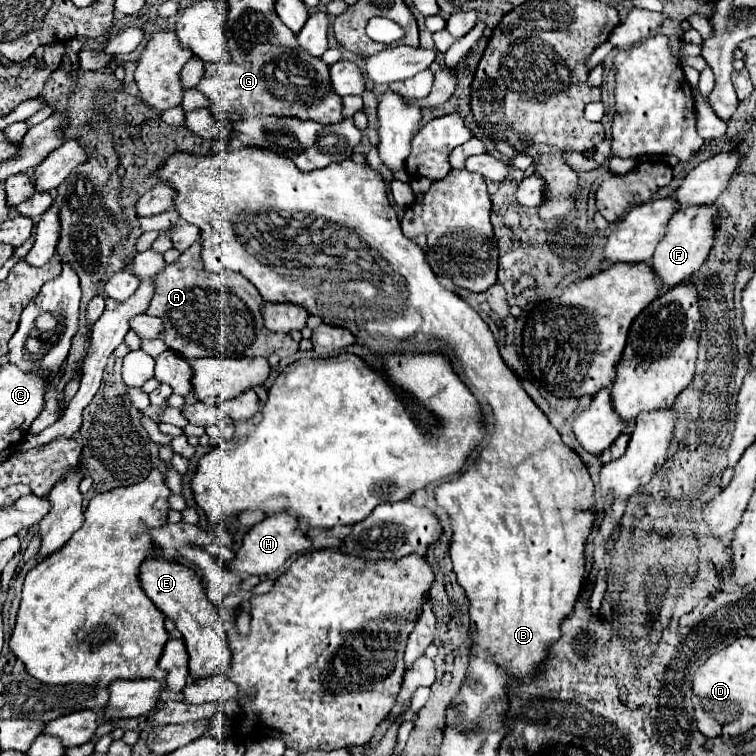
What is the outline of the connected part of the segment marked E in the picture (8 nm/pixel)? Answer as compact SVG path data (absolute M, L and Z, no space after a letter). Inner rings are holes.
M159 550L159 554L151 554L143 560L143 566L139 566L139 580L143 592L151 598L151 602L167 618L171 618L177 630L183 634L183 642L189 652L189 672L195 674L195 678L205 678L211 674L225 676L231 664L231 648L223 630L223 620L217 608L207 598L207 592L203 590L195 570L179 562L167 560Z

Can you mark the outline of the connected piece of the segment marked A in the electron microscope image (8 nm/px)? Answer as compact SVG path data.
M199 242L187 248L177 262L167 264L163 270L159 270L153 282L155 294L145 314L165 320L159 338L167 344L169 350L187 360L205 356L269 358L271 354L281 356L283 348L287 358L299 350L299 344L293 342L287 334L269 332L263 326L263 318L259 312L263 300L257 288L247 278L235 272L219 272L215 274L215 278L211 278L211 274L203 270Z

